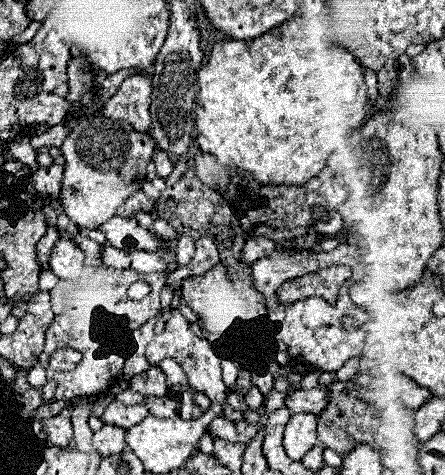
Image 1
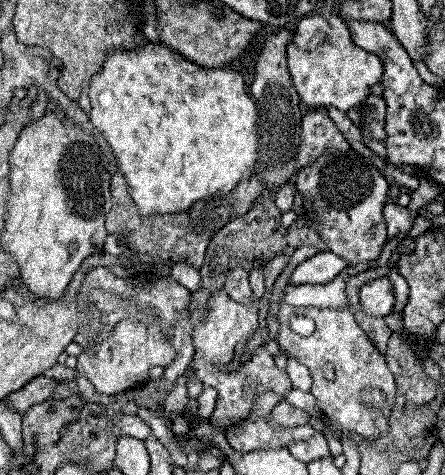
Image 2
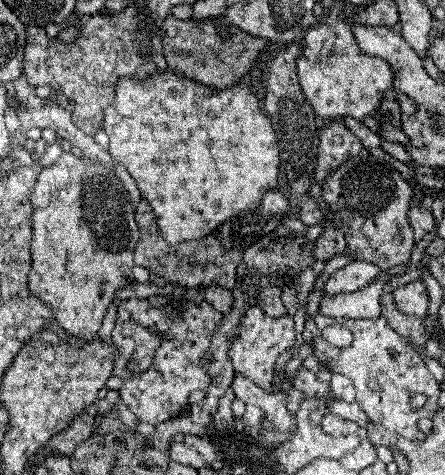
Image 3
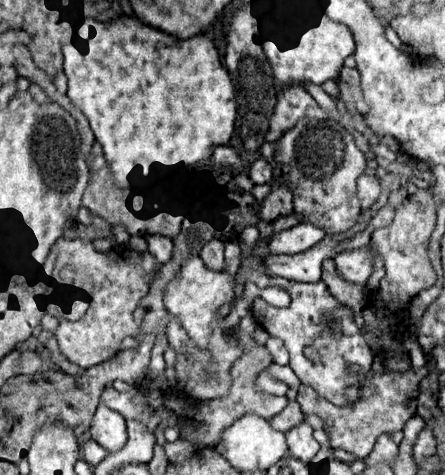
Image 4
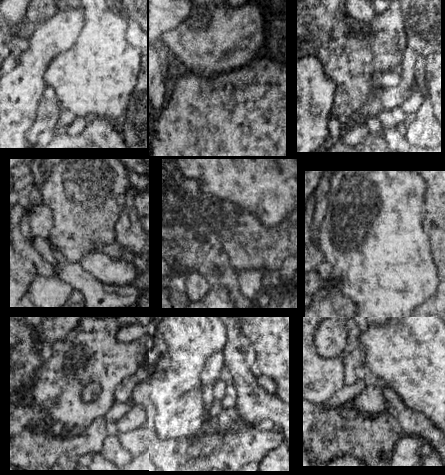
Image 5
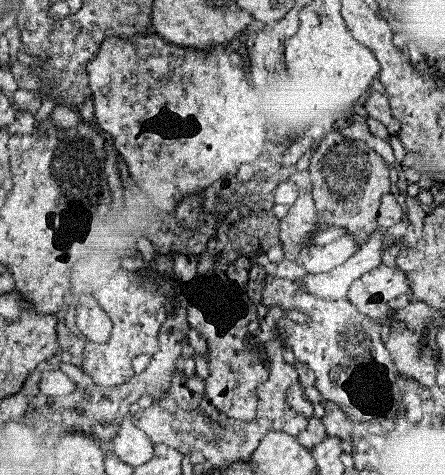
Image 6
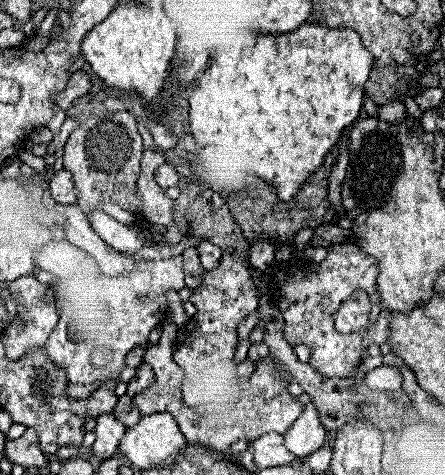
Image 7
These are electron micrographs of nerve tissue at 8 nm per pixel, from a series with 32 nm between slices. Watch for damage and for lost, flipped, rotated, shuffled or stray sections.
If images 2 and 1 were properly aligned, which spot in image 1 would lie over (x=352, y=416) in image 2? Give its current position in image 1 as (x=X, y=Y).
(x=83, y=378)

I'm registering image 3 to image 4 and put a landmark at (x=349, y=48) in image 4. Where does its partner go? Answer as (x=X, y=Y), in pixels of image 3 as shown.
(x=386, y=82)

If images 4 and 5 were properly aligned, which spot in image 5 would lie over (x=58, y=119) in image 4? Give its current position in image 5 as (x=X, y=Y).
(x=349, y=176)

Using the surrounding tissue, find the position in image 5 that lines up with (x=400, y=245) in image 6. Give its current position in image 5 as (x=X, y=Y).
(x=32, y=254)

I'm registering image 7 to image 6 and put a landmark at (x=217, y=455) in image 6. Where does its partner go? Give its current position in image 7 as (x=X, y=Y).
(x=219, y=440)

